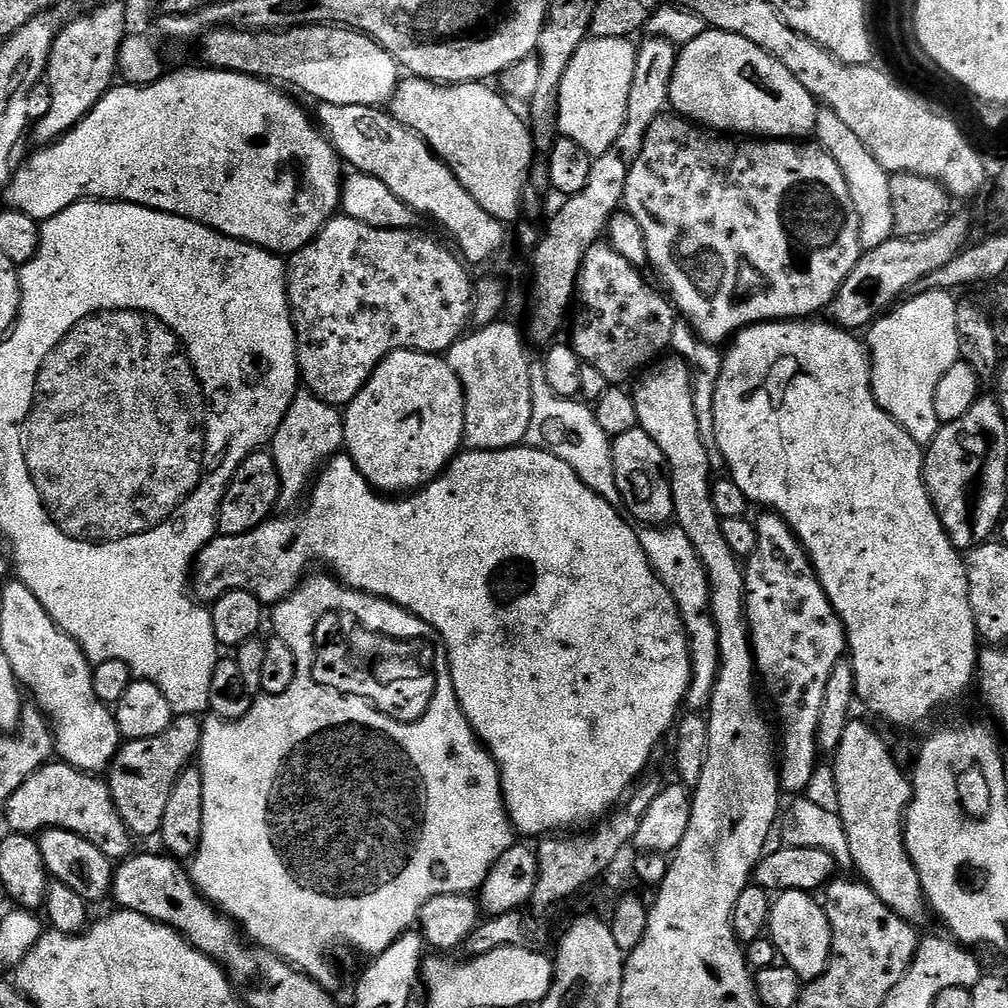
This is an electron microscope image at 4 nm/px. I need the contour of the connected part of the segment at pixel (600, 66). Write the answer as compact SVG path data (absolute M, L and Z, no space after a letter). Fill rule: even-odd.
M592 36L585 40L582 46L578 46L578 54L574 54L574 58L570 58L570 66L566 66L566 75L562 78L562 86L559 87L559 114L557 116L557 131L568 140L577 142L586 150L586 154L590 154L593 158L606 154L606 150L610 150L610 146L614 146L614 138L618 138L618 134L622 134L622 122L626 122L626 106L630 98L630 82L634 82L634 66L636 65L637 45L628 38L598 38Z

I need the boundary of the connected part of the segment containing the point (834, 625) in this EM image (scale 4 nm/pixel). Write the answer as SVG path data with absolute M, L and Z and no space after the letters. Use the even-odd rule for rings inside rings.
M765 511L763 513L764 517L761 518L761 520L757 519L755 521L756 525L756 533L758 534L758 546L754 550L754 554L749 558L749 560L743 565L744 570L744 617L748 619L748 636L752 640L752 656L756 660L756 671L758 673L759 679L762 681L762 688L764 691L764 688L766 691L768 691L768 696L770 699L773 700L774 703L777 704L776 708L776 716L778 719L780 719L780 732L782 735L784 735L784 757L779 757L778 760L778 771L780 773L780 786L781 789L785 793L788 792L800 792L796 794L804 794L807 792L804 792L807 790L808 787L812 784L812 779L816 776L816 756L819 757L821 755L820 747L818 746L818 738L816 735L818 734L818 724L820 722L820 719L822 718L822 706L824 705L824 699L826 698L826 682L830 682L830 674L834 670L834 666L839 662L839 660L845 659L846 656L846 649L848 647L848 636L844 632L844 623L842 622L842 618L837 614L837 612L834 610L834 606L830 602L830 598L826 594L826 590L822 586L822 582L816 577L816 568L812 564L812 559L808 556L808 551L805 550L802 545L800 545L800 539L797 538L797 536L794 534L794 530L790 525L787 524L787 522L782 519L781 516L776 515L775 512Z

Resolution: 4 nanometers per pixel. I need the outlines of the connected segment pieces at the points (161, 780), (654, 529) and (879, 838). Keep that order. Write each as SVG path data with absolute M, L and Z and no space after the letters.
M176 716L158 738L127 741L112 759L112 767L106 772L106 783L114 806L133 837L155 837L159 833L170 790L174 790L174 782L184 769L197 759L203 733L197 717Z
M644 526L639 529L642 550L646 550L646 558L652 564L656 577L663 582L666 590L674 594L674 602L678 602L682 622L686 626L686 634L692 646L692 678L695 687L704 688L712 693L715 678L720 672L720 651L718 650L718 630L712 617L712 594L708 574L704 569L696 547L686 538L679 526Z
M853 718L848 721L846 726L846 734L842 734L842 742L838 746L838 750L834 753L836 760L836 803L842 825L845 827L846 834L849 836L850 857L853 858L852 868L857 872L859 879L870 886L870 890L874 890L874 894L878 894L878 898L882 898L882 902L886 902L886 906L890 906L890 910L894 910L894 914L898 914L904 920L920 922L926 913L926 901L924 891L922 890L922 882L918 878L918 870L914 870L914 862L910 862L910 854L904 845L904 821L908 815L908 808L912 805L912 782L911 779L900 769L898 761L892 757L892 752L888 749L888 744L871 728L868 724L863 724L859 718Z

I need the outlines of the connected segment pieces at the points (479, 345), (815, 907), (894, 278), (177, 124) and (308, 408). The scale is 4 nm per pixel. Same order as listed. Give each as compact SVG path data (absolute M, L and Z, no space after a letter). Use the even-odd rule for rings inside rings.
M497 322L487 324L484 328L476 328L460 337L456 341L456 345L448 349L446 359L448 364L454 370L454 374L458 378L458 382L464 391L464 444L474 452L500 452L503 448L515 448L523 445L528 438L530 430L530 414L532 413L532 369L533 365L528 364L528 352L524 349L526 345L525 337L512 324L504 324L505 322Z
M798 890L779 893L771 901L767 931L779 959L789 964L801 981L816 980L824 973L832 953L832 927L824 912L823 903L815 895Z
M954 214L934 234L920 236L916 240L891 238L876 244L865 251L860 260L850 270L846 282L828 305L826 312L831 323L845 332L855 333L856 328L867 329L877 318L889 311L901 298L907 297L910 286L922 278L929 277L934 270L939 270L955 256L969 247L968 231L972 224L966 217ZM900 296L900 297L899 297Z
M184 68L181 72L169 71L167 74L155 80L153 84L121 83L114 86L74 126L66 135L51 144L41 147L41 152L32 156L29 164L24 164L15 169L11 184L3 189L2 196L9 209L21 212L31 220L43 222L54 218L54 214L62 214L70 206L74 206L80 200L111 200L121 204L137 204L153 208L159 212L169 212L175 216L185 216L198 221L223 236L229 236L235 240L245 240L248 244L257 244L259 248L265 248L267 252L277 254L291 254L299 248L305 248L307 244L328 225L328 221L337 215L340 208L340 189L342 187L342 161L336 155L327 136L319 127L287 96L287 91L281 90L275 83L267 80L259 80L256 76L247 76L237 72L225 72L223 68Z
M307 390L297 392L294 402L290 402L290 410L286 410L286 418L282 422L282 426L278 426L270 445L270 451L274 462L278 466L278 474L280 475L281 501L286 505L287 503L294 503L300 495L301 499L309 491L310 481L321 471L322 465L337 455L343 447L344 417L341 409L318 399L317 396L313 396Z

